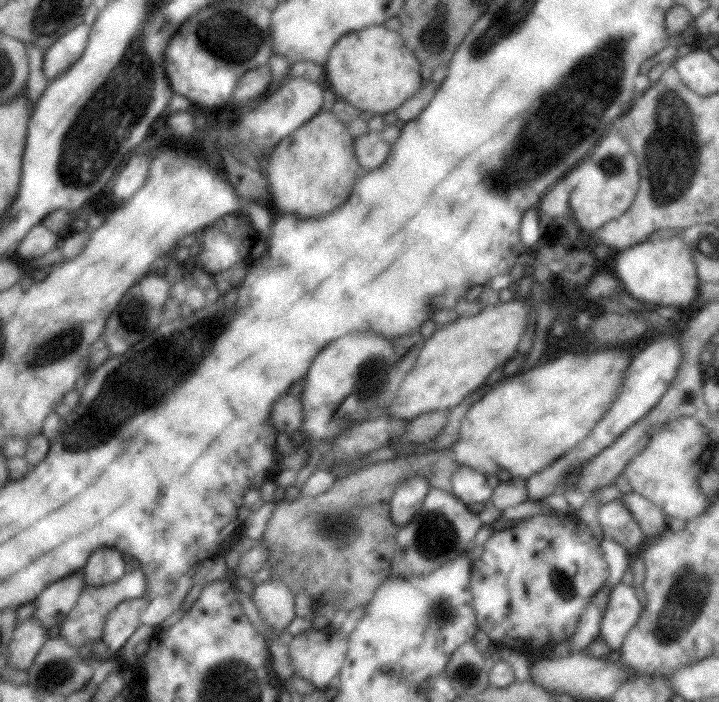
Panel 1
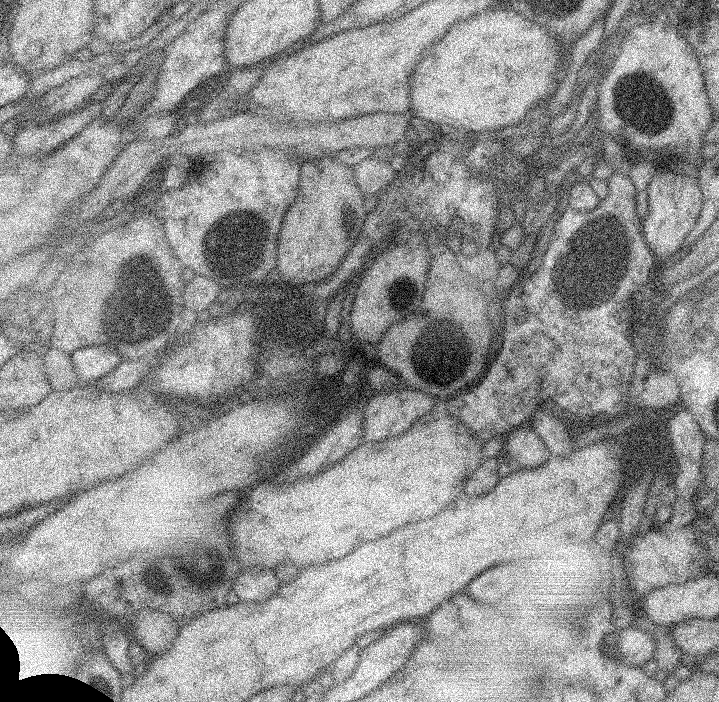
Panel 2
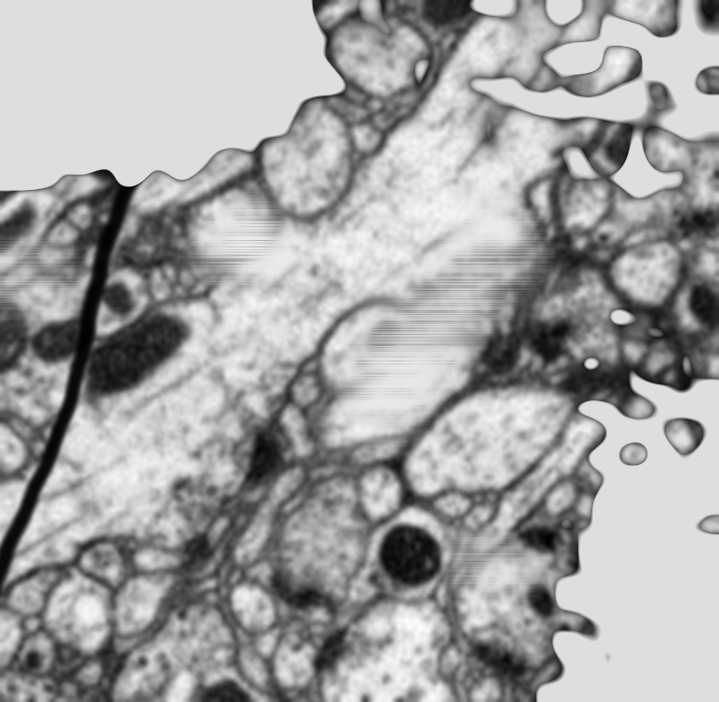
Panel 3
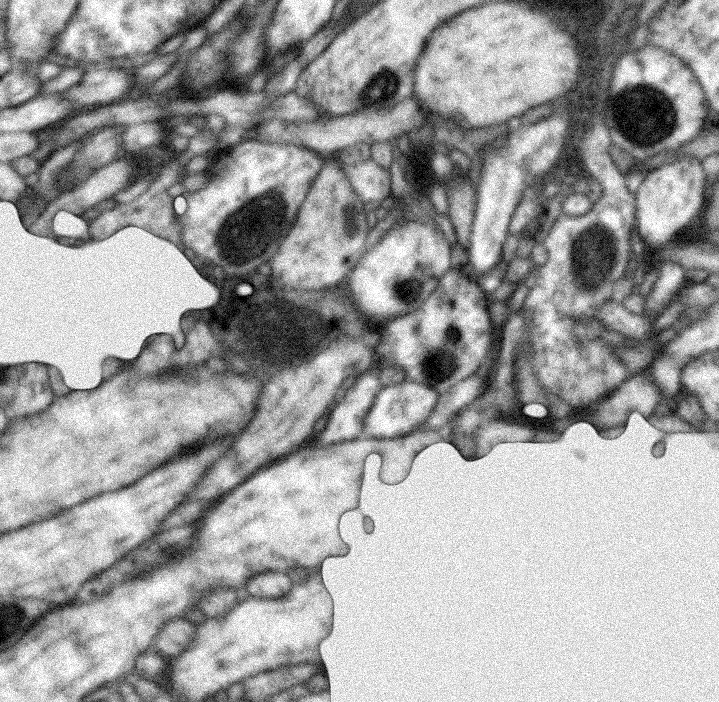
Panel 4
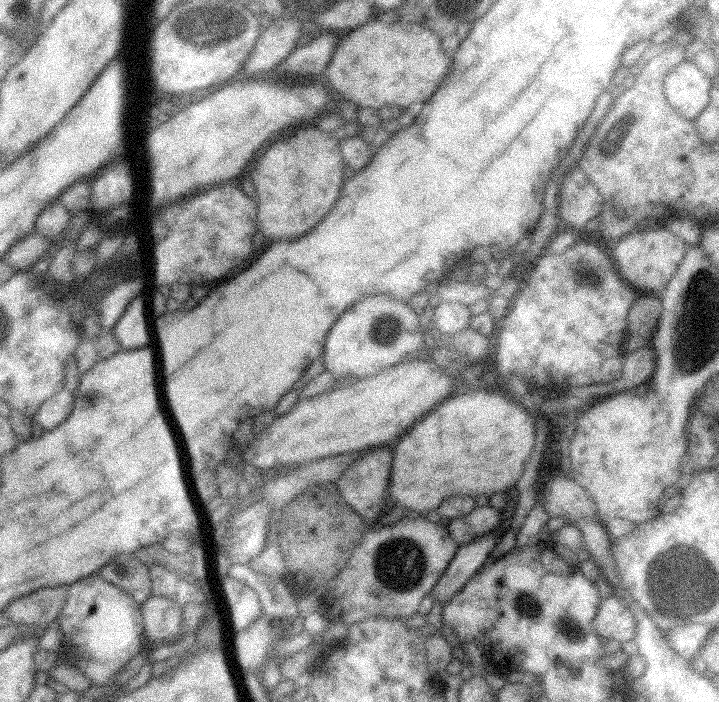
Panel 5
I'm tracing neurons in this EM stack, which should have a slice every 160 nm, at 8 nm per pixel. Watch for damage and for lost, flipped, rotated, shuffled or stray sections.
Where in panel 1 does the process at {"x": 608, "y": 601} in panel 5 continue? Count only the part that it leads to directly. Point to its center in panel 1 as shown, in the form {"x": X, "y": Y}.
{"x": 623, "y": 610}

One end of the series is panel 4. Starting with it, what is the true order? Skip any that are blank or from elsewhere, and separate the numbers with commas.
4, 2, 5, 3, 1

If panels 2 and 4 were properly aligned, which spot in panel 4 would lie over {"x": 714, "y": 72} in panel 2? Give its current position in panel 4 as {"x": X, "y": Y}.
{"x": 718, "y": 88}

